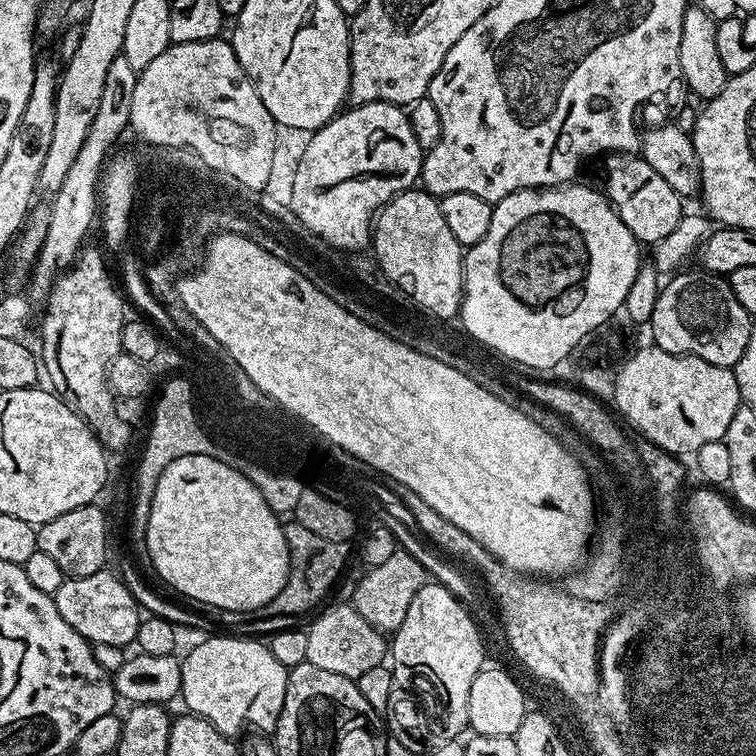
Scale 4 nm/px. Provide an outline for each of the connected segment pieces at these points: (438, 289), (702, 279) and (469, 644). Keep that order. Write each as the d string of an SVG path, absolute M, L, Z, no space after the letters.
M409 190L398 194L388 204L384 205L376 213L371 251L375 259L384 260L389 276L392 276L390 285L400 287L406 295L412 296L412 300L420 308L425 308L432 316L440 320L448 320L460 311L460 304L464 301L464 254L465 249L450 234L450 226L446 226L446 218L442 218L440 201L429 192L423 190Z
M707 270L681 271L663 285L650 321L655 347L670 354L697 356L714 366L735 369L750 342L753 317L734 298L732 287L723 275Z
M427 582L414 595L414 600L406 611L406 618L402 619L402 624L394 631L390 640L390 660L393 660L391 663L397 669L409 668L414 675L421 676L436 691L436 696L448 715L448 721L444 724L448 732L465 731L470 706L470 686L474 686L474 678L486 664L485 637L480 637L480 628L468 612L471 612L469 605L463 604L450 590L440 583Z

